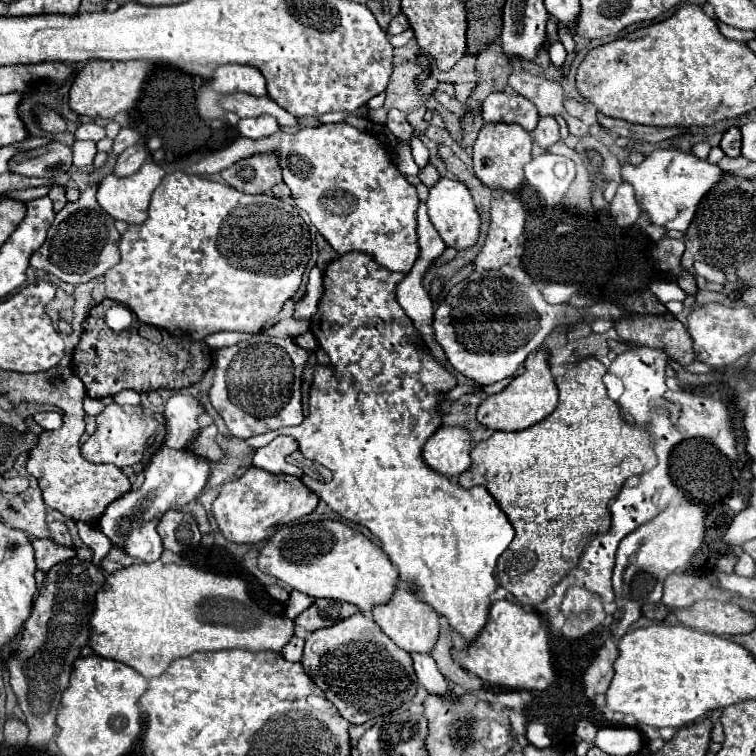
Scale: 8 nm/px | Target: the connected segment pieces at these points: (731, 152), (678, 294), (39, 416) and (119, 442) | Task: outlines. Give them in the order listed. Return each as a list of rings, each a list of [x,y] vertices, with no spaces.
[[[737,127],[727,129],[727,133],[723,135],[719,147],[723,149],[723,153],[725,153],[727,157],[739,157],[739,155],[741,155],[741,139],[739,139],[739,137],[741,137],[741,133],[739,133]]]
[[[657,281],[651,285],[651,293],[661,301],[667,303],[671,299],[685,299],[685,291],[681,291],[681,287],[675,281]]]
[[[37,411],[33,415],[33,419],[37,421],[37,425],[41,425],[43,429],[57,429],[63,425],[63,417],[55,411]]]
[[[109,403],[97,415],[97,431],[87,439],[87,443],[83,443],[81,451],[85,453],[85,459],[89,459],[93,463],[113,463],[117,467],[135,465],[141,461],[143,451],[145,451],[145,443],[153,435],[153,431],[157,429],[157,425],[159,423],[155,419],[155,413],[149,407]]]

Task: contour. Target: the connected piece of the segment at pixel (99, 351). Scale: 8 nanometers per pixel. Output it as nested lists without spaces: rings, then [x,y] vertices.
[[[109,299],[101,301],[99,305],[95,305],[89,311],[89,317],[83,321],[83,333],[79,339],[79,345],[73,351],[73,363],[75,363],[75,375],[81,377],[89,397],[111,397],[121,389],[135,389],[135,391],[153,391],[153,389],[181,389],[181,387],[189,387],[193,383],[197,383],[197,379],[201,379],[205,375],[205,371],[211,367],[213,363],[213,351],[207,347],[205,343],[197,343],[191,339],[183,339],[183,337],[175,337],[171,333],[165,331],[165,337],[161,343],[151,343],[147,339],[143,339],[137,333],[137,323],[131,325],[125,331],[111,331],[105,323],[105,311],[111,307],[113,303]]]

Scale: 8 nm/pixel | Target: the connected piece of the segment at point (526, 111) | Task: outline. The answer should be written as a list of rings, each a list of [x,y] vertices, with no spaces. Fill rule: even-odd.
[[[491,93],[483,101],[481,117],[483,123],[517,123],[527,131],[533,131],[539,121],[537,107],[533,107],[529,99],[509,93]]]

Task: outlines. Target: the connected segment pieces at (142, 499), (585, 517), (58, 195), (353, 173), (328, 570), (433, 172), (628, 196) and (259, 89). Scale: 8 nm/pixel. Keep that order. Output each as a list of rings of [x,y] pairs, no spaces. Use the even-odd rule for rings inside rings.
[[[163,445],[151,457],[143,473],[145,473],[145,483],[139,489],[129,491],[119,499],[115,499],[109,505],[109,509],[101,515],[99,529],[109,537],[113,547],[119,547],[129,557],[135,557],[143,563],[153,563],[163,553],[163,545],[157,533],[159,519],[169,509],[185,509],[191,501],[195,501],[201,495],[211,473],[211,465],[205,457],[197,457],[187,449],[177,451]]]
[[[585,357],[563,377],[557,377],[559,405],[541,423],[523,431],[495,431],[487,441],[481,441],[471,451],[473,465],[459,475],[463,487],[483,485],[509,517],[515,539],[497,561],[497,581],[513,593],[521,605],[539,605],[573,567],[583,553],[583,545],[599,531],[605,533],[611,525],[609,501],[617,497],[623,483],[633,475],[643,475],[657,465],[657,457],[649,445],[647,431],[629,425],[621,419],[619,407],[607,397],[603,375],[607,367],[595,357]]]
[[[53,185],[53,187],[49,187],[49,193],[47,195],[53,201],[55,211],[61,211],[61,207],[65,207],[65,203],[67,203],[67,199],[65,199],[65,187]]]
[[[329,123],[319,127],[305,127],[295,133],[277,131],[269,137],[261,139],[247,139],[239,137],[229,147],[219,149],[207,157],[203,157],[199,163],[185,169],[191,175],[211,175],[221,173],[225,167],[237,163],[239,159],[257,155],[257,153],[275,153],[279,155],[279,165],[283,171],[283,181],[291,189],[291,197],[301,207],[311,223],[317,227],[317,231],[327,239],[327,243],[339,253],[365,253],[371,255],[381,267],[389,271],[401,271],[407,273],[413,269],[417,257],[419,257],[419,235],[417,235],[417,207],[419,197],[415,187],[399,173],[393,151],[373,133],[373,131],[361,131],[357,127],[341,123]]]
[[[295,521],[279,529],[267,545],[259,553],[259,569],[267,575],[277,577],[279,581],[287,583],[291,589],[297,589],[309,597],[325,597],[335,601],[347,601],[359,607],[359,611],[371,611],[377,605],[385,605],[391,601],[399,573],[397,567],[389,561],[389,557],[383,553],[379,545],[375,545],[371,539],[367,539],[361,531],[351,529],[349,525],[341,521]]]
[[[431,164],[421,169],[418,176],[427,187],[432,187],[440,178],[439,172]]]
[[[623,181],[611,201],[609,207],[611,215],[615,217],[619,227],[631,227],[635,223],[635,219],[639,217],[639,207],[637,207],[637,199],[635,199],[635,191],[633,187]]]
[[[221,65],[211,77],[211,87],[221,95],[235,91],[243,91],[255,97],[267,95],[265,77],[251,65]]]

